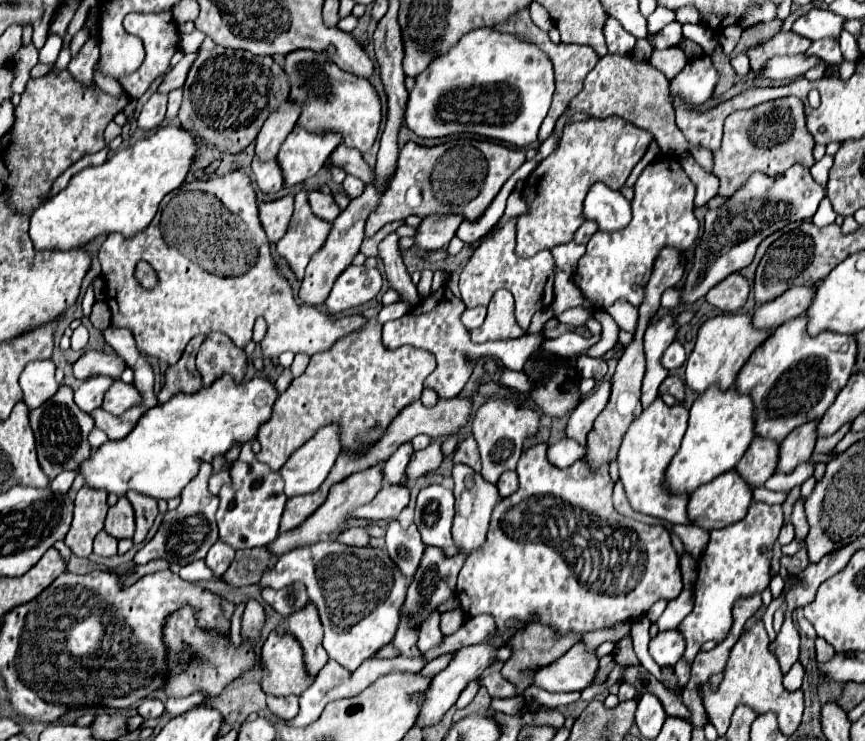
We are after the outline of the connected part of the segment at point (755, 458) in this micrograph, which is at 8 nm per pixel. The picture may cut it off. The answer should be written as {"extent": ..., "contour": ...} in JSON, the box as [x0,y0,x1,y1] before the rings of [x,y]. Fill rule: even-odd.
{"extent":[736,437,778,489],"contour":[[[754,437],[748,451],[738,461],[736,471],[754,489],[762,487],[768,481],[768,477],[776,469],[776,461],[778,461],[778,443],[764,437]]]}

